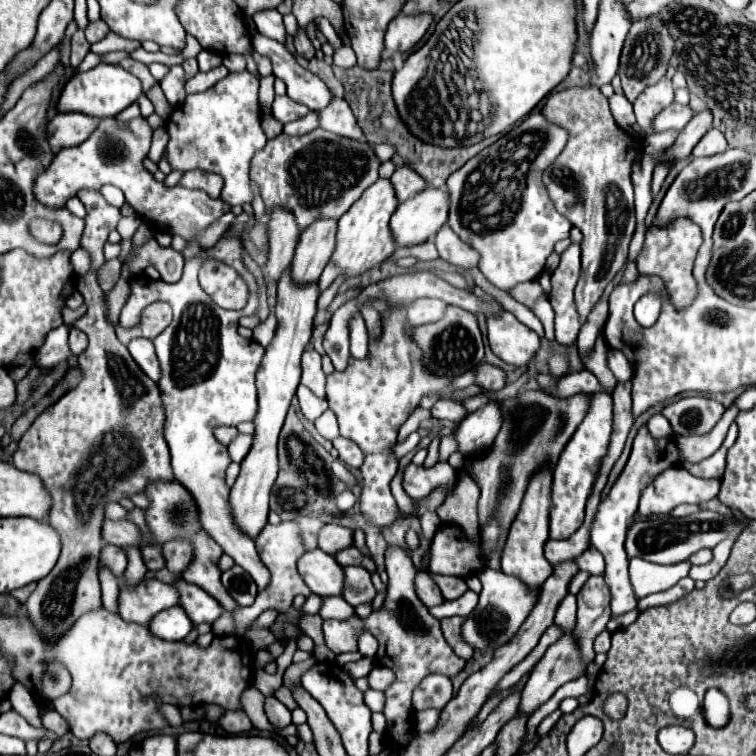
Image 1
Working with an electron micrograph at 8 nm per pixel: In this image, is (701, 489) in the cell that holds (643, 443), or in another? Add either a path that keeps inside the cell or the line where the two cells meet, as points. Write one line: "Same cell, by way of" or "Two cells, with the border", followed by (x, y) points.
Two cells, with the border (650, 484), (651, 481), (655, 480), (656, 476), (659, 476), (659, 473), (664, 472), (669, 467), (685, 468), (690, 474), (698, 478), (721, 479)

